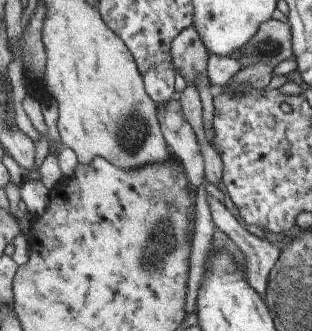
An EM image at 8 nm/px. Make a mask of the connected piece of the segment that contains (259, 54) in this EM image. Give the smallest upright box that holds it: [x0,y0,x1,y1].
[236,20,296,68]

